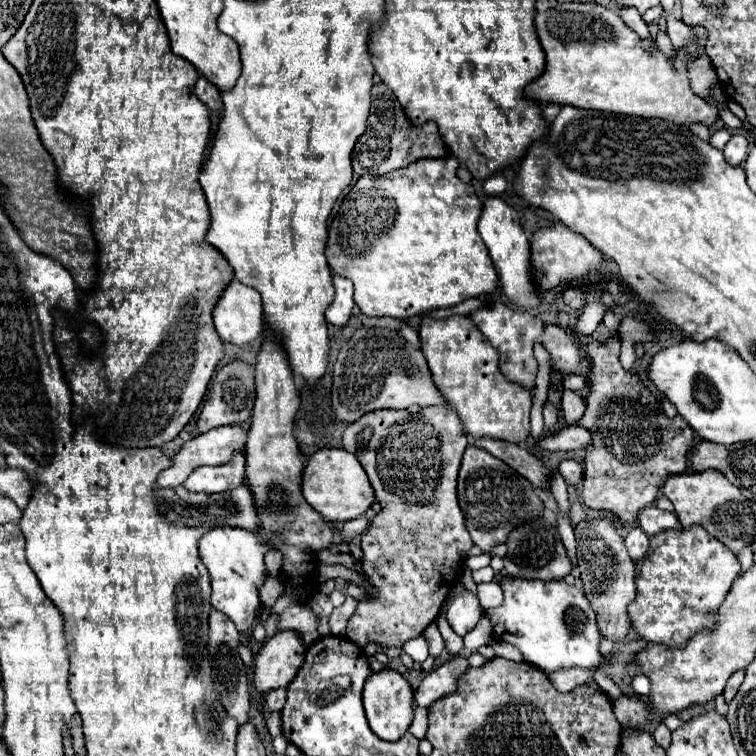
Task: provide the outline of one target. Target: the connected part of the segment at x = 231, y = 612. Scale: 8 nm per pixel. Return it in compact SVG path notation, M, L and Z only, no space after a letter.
M215 527L199 539L199 557L211 579L211 605L227 615L239 631L249 631L255 625L255 611L261 605L259 587L265 583L263 557L269 547L261 545L253 531L241 527Z

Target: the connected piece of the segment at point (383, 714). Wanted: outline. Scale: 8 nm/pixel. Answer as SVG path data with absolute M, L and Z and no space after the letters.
M383 669L379 673L373 673L365 681L363 705L371 731L385 741L401 739L413 721L413 689L409 687L407 679L393 669Z

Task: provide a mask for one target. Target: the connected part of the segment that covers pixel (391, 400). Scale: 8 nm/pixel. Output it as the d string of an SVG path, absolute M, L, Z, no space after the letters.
M359 327L341 347L333 373L333 411L345 423L353 423L361 415L377 409L447 405L445 397L441 397L437 385L433 383L423 351L407 343L399 331L387 327Z

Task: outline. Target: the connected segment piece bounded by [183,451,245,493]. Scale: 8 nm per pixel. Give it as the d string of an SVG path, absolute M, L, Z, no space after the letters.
M233 453L231 461L219 467L197 467L187 481L183 483L189 491L203 491L203 493L223 493L235 489L245 479L245 453Z

